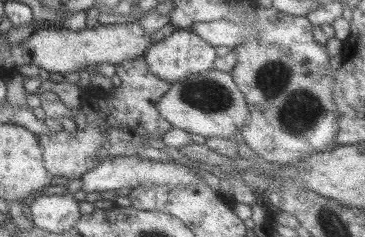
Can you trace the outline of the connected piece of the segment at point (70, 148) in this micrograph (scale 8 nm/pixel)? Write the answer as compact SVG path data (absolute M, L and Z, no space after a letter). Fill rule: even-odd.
M143 56L134 57L133 59L128 59L125 61L122 61L120 64L115 65L116 71L121 79L121 85L117 86L116 91L113 94L109 94L108 91L106 92L97 92L93 94L88 93L82 93L82 99L81 99L81 106L78 109L78 112L75 114L74 122L76 123L77 127L77 133L75 136L71 136L66 130L60 130L59 132L53 132L49 135L45 135L44 133L41 133L38 135L38 140L40 141L41 148L43 149L43 161L44 166L47 168L47 171L50 171L50 174L54 177L67 177L67 179L70 180L79 180L81 179L82 175L88 172L90 169L93 169L97 164L101 163L105 159L109 159L109 157L139 157L139 159L143 159L143 157L140 157L140 155L137 153L137 147L148 147L146 144L147 139L153 137L163 137L166 131L168 131L172 125L158 112L157 102L163 95L169 91L169 88L171 87L172 83L169 83L168 81L165 81L164 79L161 79L159 76L156 76L151 70L150 67L147 65L147 62L145 61L145 58Z

